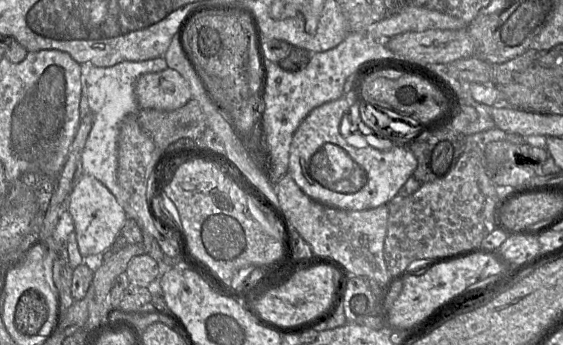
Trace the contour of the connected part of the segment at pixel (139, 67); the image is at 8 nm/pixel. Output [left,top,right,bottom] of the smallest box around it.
[82,57,168,220]

